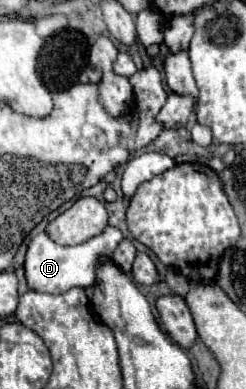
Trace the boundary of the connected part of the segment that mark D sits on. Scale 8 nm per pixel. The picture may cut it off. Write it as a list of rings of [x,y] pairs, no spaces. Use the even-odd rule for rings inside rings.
[[[107,225],[101,235],[73,247],[63,247],[53,243],[45,233],[39,233],[31,239],[25,255],[25,279],[29,289],[39,293],[65,293],[71,287],[91,287],[95,283],[95,269],[99,255],[111,255],[115,247],[121,243],[123,235],[117,227]]]

